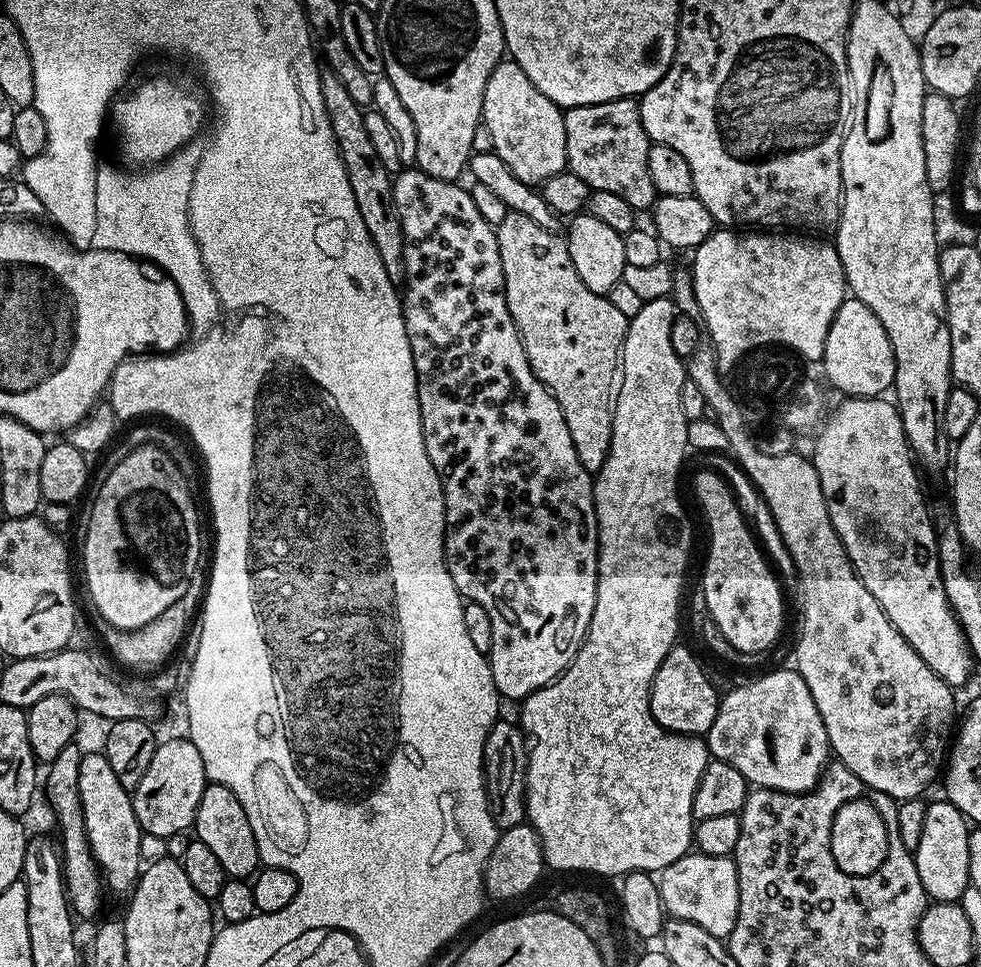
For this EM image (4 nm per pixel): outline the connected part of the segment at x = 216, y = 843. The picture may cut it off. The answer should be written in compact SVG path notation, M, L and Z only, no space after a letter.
M205 783L204 793L198 802L195 839L206 842L212 853L222 862L222 870L228 878L248 878L261 867L258 854L258 842L254 838L254 830L250 830L250 818L246 818L246 810L242 810L242 802L234 798L234 790L226 790L226 786Z

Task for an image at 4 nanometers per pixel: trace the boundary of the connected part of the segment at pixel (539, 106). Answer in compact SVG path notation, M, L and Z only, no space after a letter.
M511 58L501 60L494 74L490 74L490 82L486 82L482 123L494 137L492 151L498 154L498 158L502 158L502 162L506 162L506 166L510 166L510 170L514 170L514 174L518 174L518 178L522 178L522 182L539 186L554 174L565 171L568 155L564 112L559 104L550 102L550 98L546 98L546 94L542 94L542 90L538 90L530 78L526 78L522 66L518 66Z

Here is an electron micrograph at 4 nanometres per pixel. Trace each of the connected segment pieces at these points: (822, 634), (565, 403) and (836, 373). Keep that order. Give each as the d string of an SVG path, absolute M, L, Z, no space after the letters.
M702 340L688 360L687 377L698 386L704 405L712 407L717 413L716 422L728 437L731 459L743 469L767 502L796 567L798 589L804 599L804 621L800 624L800 637L796 640L794 668L800 673L802 682L806 682L810 698L814 698L814 706L818 706L818 714L822 714L829 749L839 763L846 765L864 783L865 789L886 794L897 802L923 797L923 792L935 780L937 783L946 764L946 753L958 720L957 693L946 682L942 682L942 678L938 678L938 674L934 674L934 670L930 670L930 666L926 666L918 654L914 654L910 642L898 634L894 622L890 622L882 606L878 606L878 598L866 590L856 575L840 536L830 522L821 480L811 459L795 452L773 457L759 448L755 438L753 440L746 431L746 413L720 377L719 368L716 367L716 351L711 341Z
M509 212L506 218L502 218L500 224L495 225L495 230L496 241L498 242L498 254L502 258L506 306L510 310L510 318L518 330L522 346L526 350L526 358L530 362L534 374L545 384L548 388L548 393L558 402L558 406L562 410L562 418L566 418L566 430L570 430L570 442L574 442L574 450L578 454L578 462L582 462L582 466L587 472L595 474L599 472L600 467L606 462L606 454L610 450L614 389L618 384L618 365L622 360L624 335L628 332L629 317L626 315L626 312L624 316L623 310L618 305L611 304L611 299L608 296L598 295L597 292L590 290L586 286L586 282L582 282L582 278L578 278L578 270L574 270L574 262L570 262L568 241L563 235L551 232L550 230L542 230L542 226L538 226L538 222L530 222L530 218L526 218L517 212Z
M846 298L842 306L834 314L834 322L826 334L826 346L824 347L824 359L822 361L824 372L828 380L844 392L845 397L863 396L865 398L880 398L884 392L894 385L896 373L896 359L894 350L890 346L890 338L878 322L878 318L866 306L855 298Z

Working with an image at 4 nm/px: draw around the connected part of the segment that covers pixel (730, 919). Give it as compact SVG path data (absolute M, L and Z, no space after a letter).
M699 850L689 851L678 862L670 862L670 866L660 869L658 883L665 913L671 919L694 922L706 934L727 941L736 925L740 905L736 862L731 855L711 856Z

